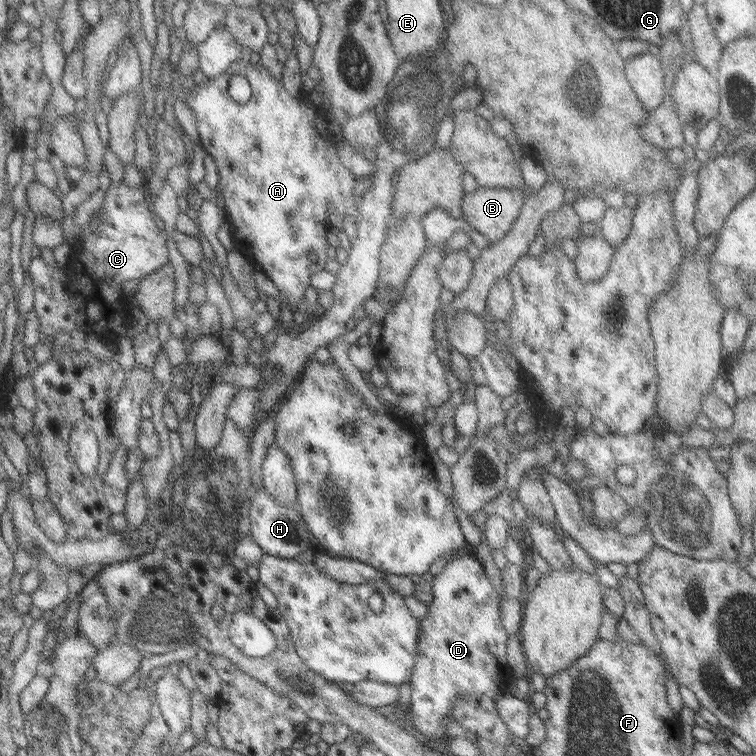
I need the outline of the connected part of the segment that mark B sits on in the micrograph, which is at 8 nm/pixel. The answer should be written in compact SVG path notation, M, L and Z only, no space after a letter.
M477 187L460 198L460 211L470 228L490 244L507 234L523 201L519 190Z

